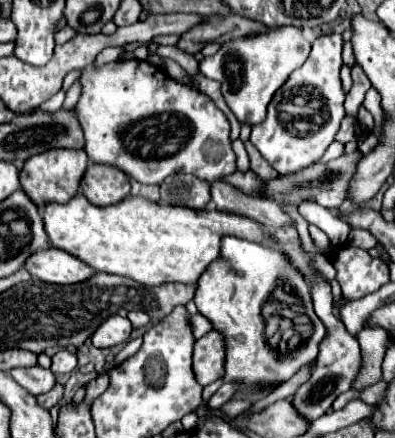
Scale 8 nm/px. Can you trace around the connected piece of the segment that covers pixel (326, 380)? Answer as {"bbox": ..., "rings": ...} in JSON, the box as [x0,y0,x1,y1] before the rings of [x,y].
{"bbox":[293,277,361,421],"rings":[[[317,277],[317,283],[311,285],[311,299],[313,299],[313,309],[315,309],[317,317],[323,321],[323,325],[327,329],[327,335],[323,337],[323,341],[319,345],[319,355],[317,355],[309,383],[301,385],[293,399],[295,409],[309,421],[325,415],[327,409],[337,399],[337,395],[351,389],[353,377],[357,377],[357,369],[361,369],[361,349],[359,349],[357,341],[351,341],[351,335],[345,331],[345,327],[341,323],[335,323],[335,315],[333,315],[329,297],[331,297],[329,283],[323,277]]]}

